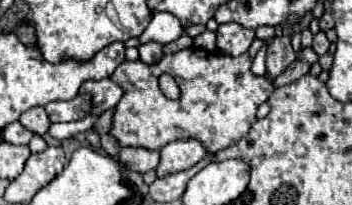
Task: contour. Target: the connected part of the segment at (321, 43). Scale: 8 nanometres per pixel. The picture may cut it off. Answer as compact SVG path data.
M324 31L316 33L316 35L314 35L314 43L312 43L312 49L314 49L318 55L324 55L324 53L328 53L328 47L330 47L330 41L326 39Z

